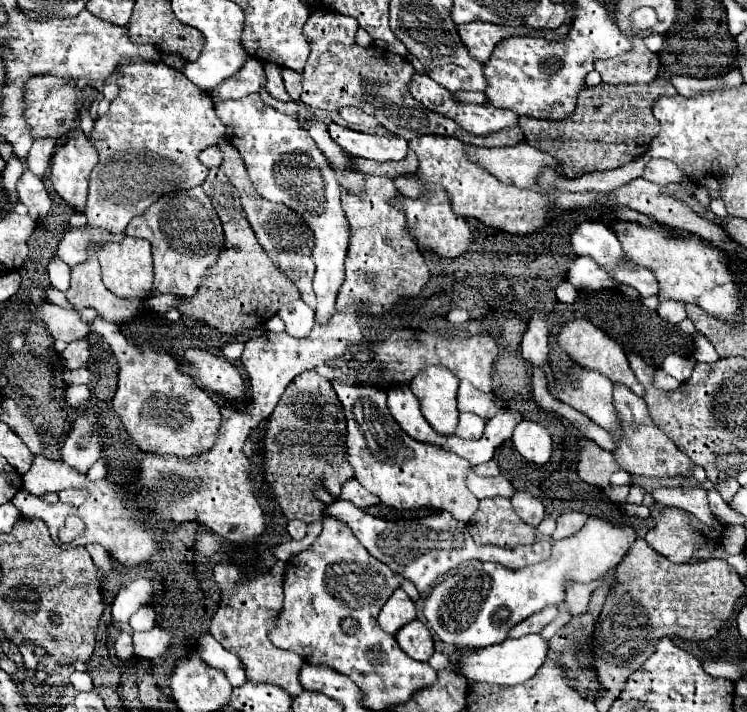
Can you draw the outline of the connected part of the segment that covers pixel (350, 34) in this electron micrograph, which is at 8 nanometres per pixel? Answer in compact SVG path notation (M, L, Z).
M315 11L305 27L303 33L311 41L311 55L303 69L303 93L301 101L313 109L337 111L339 107L353 105L363 109L365 113L375 115L375 119L393 135L403 139L413 139L419 135L443 135L443 137L457 137L467 145L475 147L509 147L523 141L523 131L519 127L503 129L491 135L475 137L465 133L453 119L429 111L423 103L417 103L409 95L409 79L413 79L413 65L387 49L379 47L361 47L355 43L357 21L347 15L331 15L329 11Z

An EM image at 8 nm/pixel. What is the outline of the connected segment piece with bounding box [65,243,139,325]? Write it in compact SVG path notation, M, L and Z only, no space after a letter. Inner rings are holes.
M93 243L89 247L87 261L71 269L71 287L65 293L65 297L77 307L93 307L97 311L97 317L111 321L115 325L121 325L125 321L131 321L139 311L139 301L119 299L113 295L101 281L99 271L99 249L105 243Z

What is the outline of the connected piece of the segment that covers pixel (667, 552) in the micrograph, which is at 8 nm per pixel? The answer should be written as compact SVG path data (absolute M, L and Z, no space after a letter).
M647 493L645 495L645 501L643 505L647 505L651 509L651 519L655 521L655 527L647 531L645 539L647 543L657 551L661 553L663 557L667 557L669 561L673 563L697 563L697 561L703 561L697 557L697 551L701 547L717 547L725 533L727 533L727 525L719 521L717 527L705 527L705 523L701 523L695 515L683 511L683 509L677 509L677 507L665 507L665 509L657 509L657 503L653 501L653 495Z

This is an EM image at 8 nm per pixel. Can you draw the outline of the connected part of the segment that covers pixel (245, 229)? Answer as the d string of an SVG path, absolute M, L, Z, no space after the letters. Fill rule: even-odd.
M219 167L209 169L209 175L201 187L213 201L213 207L223 223L225 249L219 255L217 263L209 269L209 275L203 287L199 287L197 295L191 297L189 301L179 301L177 309L211 327L217 327L221 333L235 335L241 329L249 329L269 321L283 305L297 301L301 293L259 247L253 229L249 227L245 215L241 213L237 189L229 183L225 173L219 171Z

